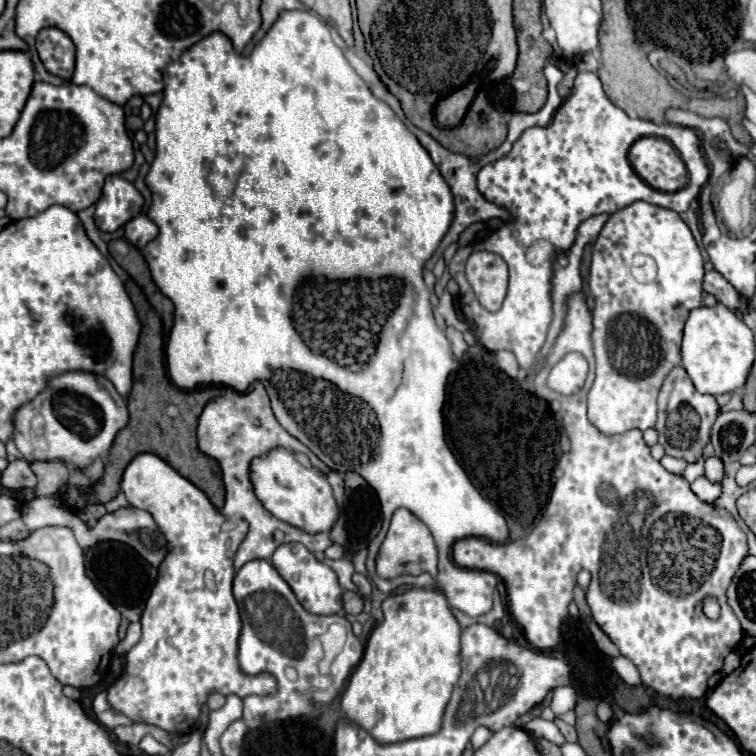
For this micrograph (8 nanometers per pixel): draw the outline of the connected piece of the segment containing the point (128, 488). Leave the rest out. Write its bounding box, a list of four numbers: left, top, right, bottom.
[108,453,278,735]

